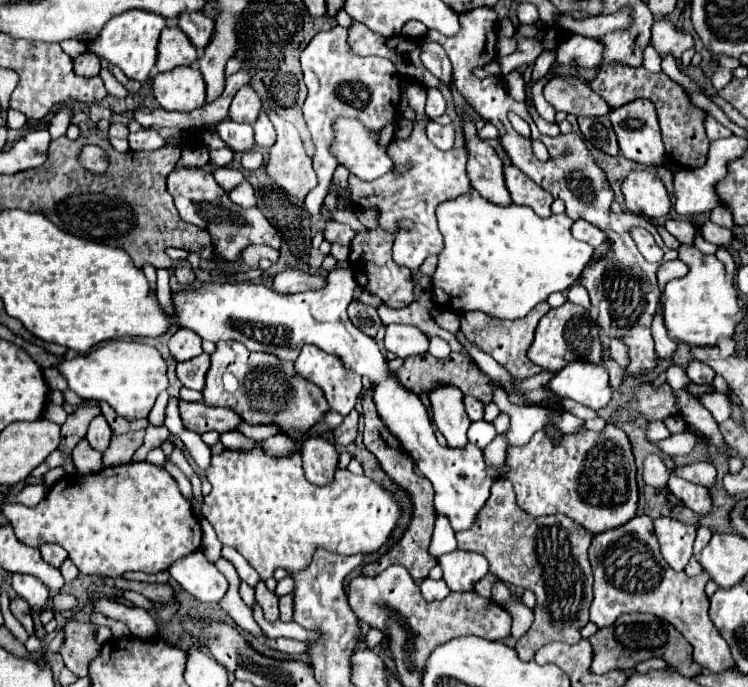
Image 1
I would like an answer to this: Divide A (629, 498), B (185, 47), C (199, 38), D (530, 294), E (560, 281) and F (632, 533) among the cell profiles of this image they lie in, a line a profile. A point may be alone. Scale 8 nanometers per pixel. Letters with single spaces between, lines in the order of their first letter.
A
B
C
D E
F

